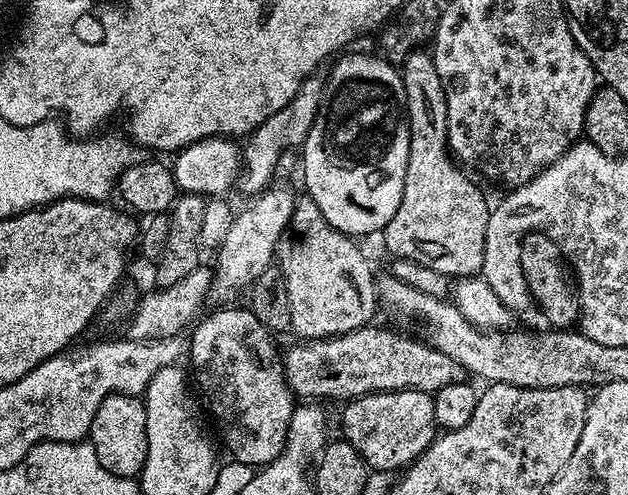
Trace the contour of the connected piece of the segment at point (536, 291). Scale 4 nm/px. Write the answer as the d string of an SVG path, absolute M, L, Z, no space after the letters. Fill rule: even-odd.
M532 231L519 240L519 258L522 261L523 277L526 278L530 297L535 307L545 314L550 328L569 329L581 317L581 292L577 286L577 276L565 259L565 255L542 231Z

